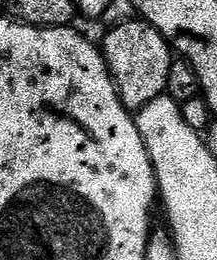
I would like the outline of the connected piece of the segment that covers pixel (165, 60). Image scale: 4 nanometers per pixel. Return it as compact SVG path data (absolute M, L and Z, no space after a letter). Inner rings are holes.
M144 19L125 21L117 25L105 37L103 52L109 73L121 102L126 109L136 111L162 96L167 87L167 75L171 75L171 63L175 54L170 43L161 32Z

